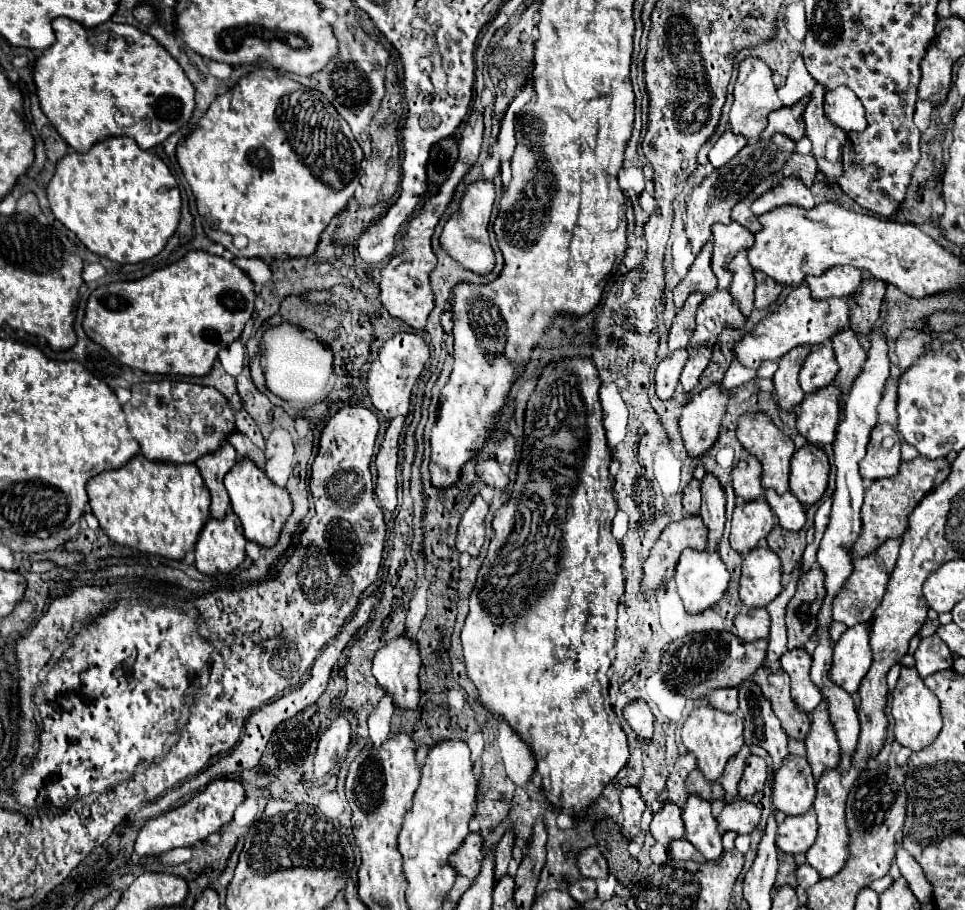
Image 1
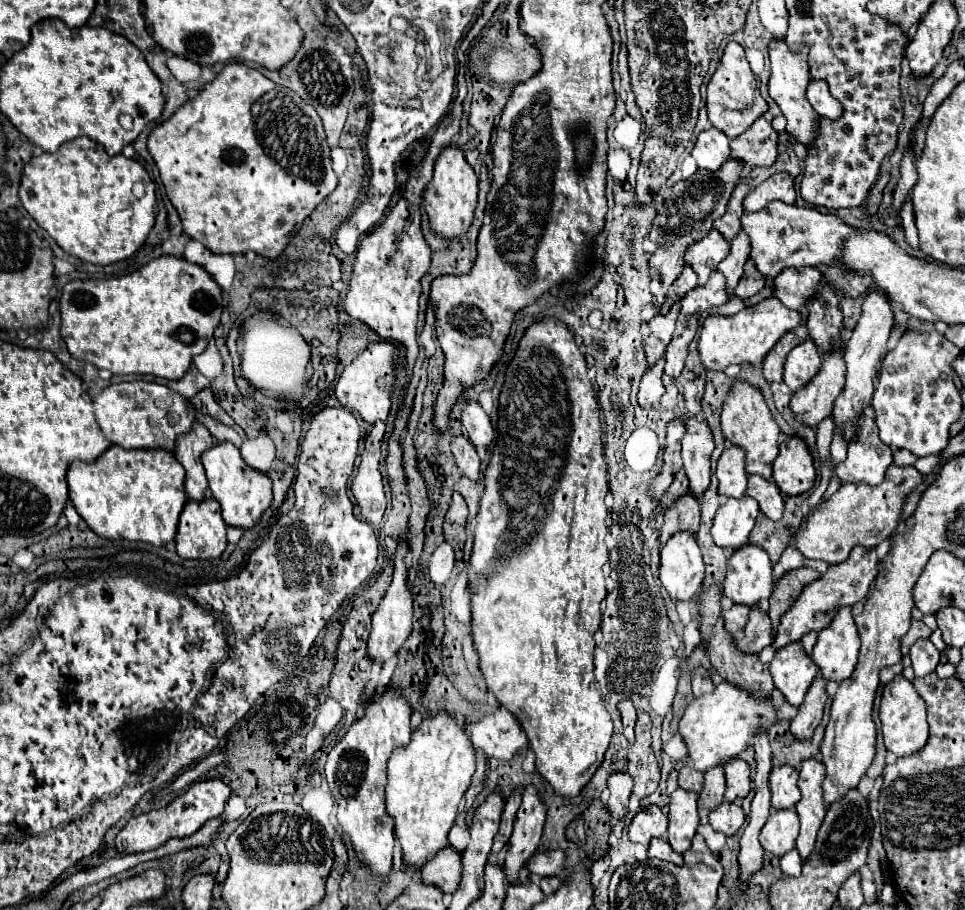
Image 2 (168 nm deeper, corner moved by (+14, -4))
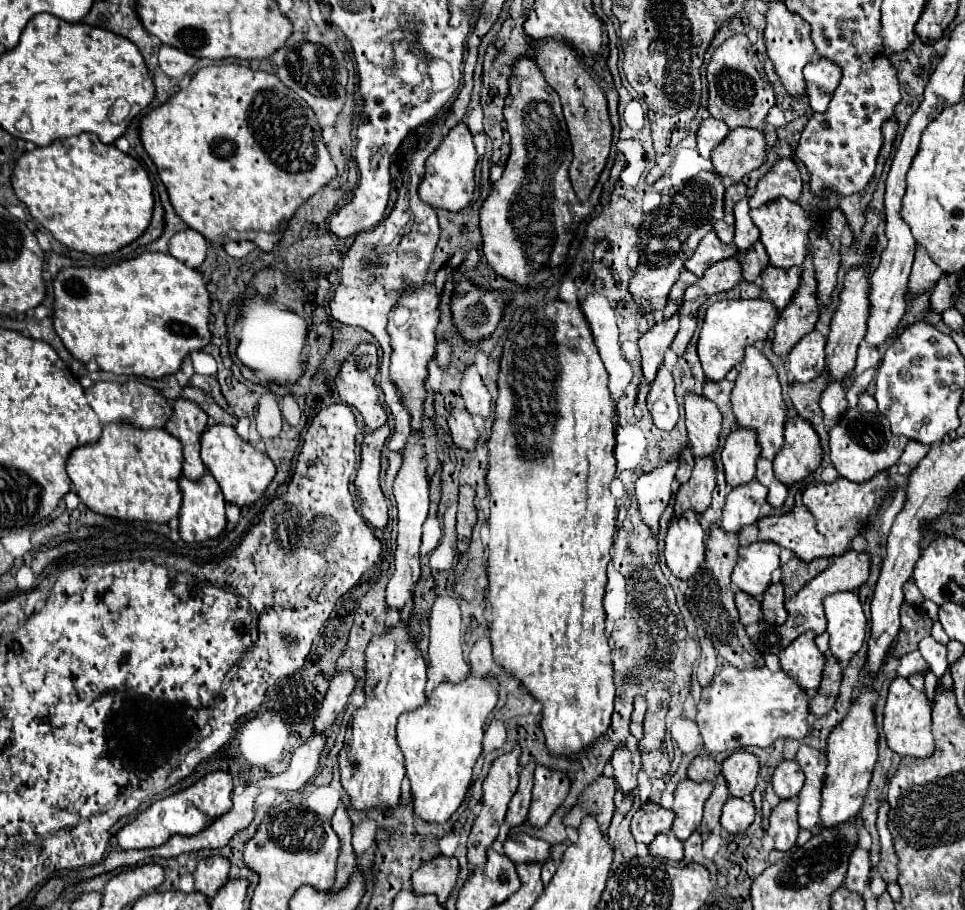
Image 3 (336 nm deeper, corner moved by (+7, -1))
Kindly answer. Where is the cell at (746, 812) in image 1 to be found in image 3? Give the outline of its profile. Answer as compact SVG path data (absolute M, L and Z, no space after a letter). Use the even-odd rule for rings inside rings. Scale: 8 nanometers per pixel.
M728 798L724 808L722 808L722 816L720 816L720 824L730 832L730 834L740 834L746 832L746 828L754 822L754 804L746 798Z

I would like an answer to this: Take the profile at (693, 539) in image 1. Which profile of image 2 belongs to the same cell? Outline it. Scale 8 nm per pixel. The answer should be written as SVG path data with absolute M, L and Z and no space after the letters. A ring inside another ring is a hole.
M685 495L677 499L669 509L665 509L665 521L661 527L659 541L665 543L677 531L689 531L695 535L699 527L699 511L701 511L699 501L693 495Z

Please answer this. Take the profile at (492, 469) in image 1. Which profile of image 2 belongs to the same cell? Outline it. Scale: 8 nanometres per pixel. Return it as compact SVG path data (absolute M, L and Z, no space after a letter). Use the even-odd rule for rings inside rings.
M465 435L455 437L451 443L451 451L455 457L455 463L461 471L461 475L469 477L471 481L479 481L481 477L481 459L475 451L475 447L469 443L469 439Z

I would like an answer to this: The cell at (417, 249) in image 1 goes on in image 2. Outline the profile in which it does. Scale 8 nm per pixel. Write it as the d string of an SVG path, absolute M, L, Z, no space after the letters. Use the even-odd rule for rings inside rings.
M421 171L417 175L413 175L413 179L409 179L409 183L407 183L407 191L399 199L399 203L391 209L387 219L369 237L365 237L359 243L349 293L343 301L343 307L351 317L355 317L355 319L363 321L365 325L369 325L371 329L375 329L377 335L383 337L385 341L401 343L407 349L407 353L405 353L407 375L411 375L411 369L413 369L413 363L415 363L415 357L417 357L415 325L417 325L417 303L419 303L419 295L421 295L421 283L419 281L427 273L429 263L431 263L431 249L425 247L425 239L421 239L423 233L421 233L421 221L419 221L421 195L423 195L423 189L427 187L427 183L431 183L431 179L433 179L431 175L421 175Z

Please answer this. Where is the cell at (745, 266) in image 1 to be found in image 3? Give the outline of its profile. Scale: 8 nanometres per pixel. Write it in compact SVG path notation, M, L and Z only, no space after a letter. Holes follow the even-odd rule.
M744 196L742 200L738 200L738 204L734 206L734 218L736 218L736 236L734 236L734 244L738 246L738 250L746 250L750 248L760 232L756 228L756 224L750 218L750 206L748 206L748 196Z

